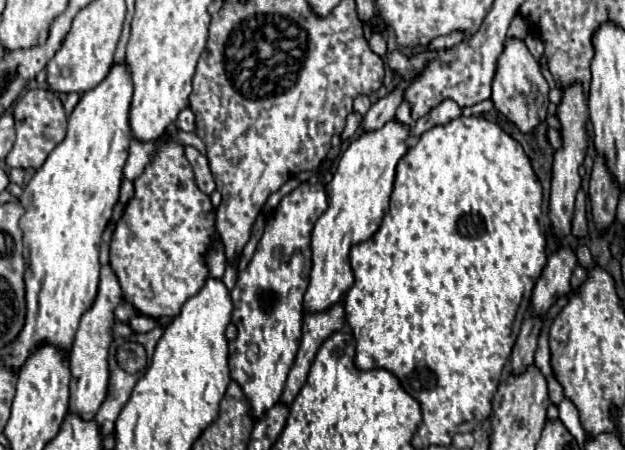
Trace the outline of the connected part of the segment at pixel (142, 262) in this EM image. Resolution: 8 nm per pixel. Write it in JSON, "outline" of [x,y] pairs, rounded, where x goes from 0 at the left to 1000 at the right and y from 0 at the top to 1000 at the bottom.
{"outline":[[[274,307],[258,311],[258,324],[245,342],[229,387],[213,400],[216,431],[203,449],[178,533],[178,596],[190,618],[197,667],[210,676],[219,698],[248,711],[258,702],[283,702],[299,662],[312,658],[312,649],[325,640],[325,631],[334,622],[328,573],[347,533],[344,462],[334,436],[325,431],[312,409],[312,382],[306,382],[306,364],[293,347],[296,324],[277,316]]]}

